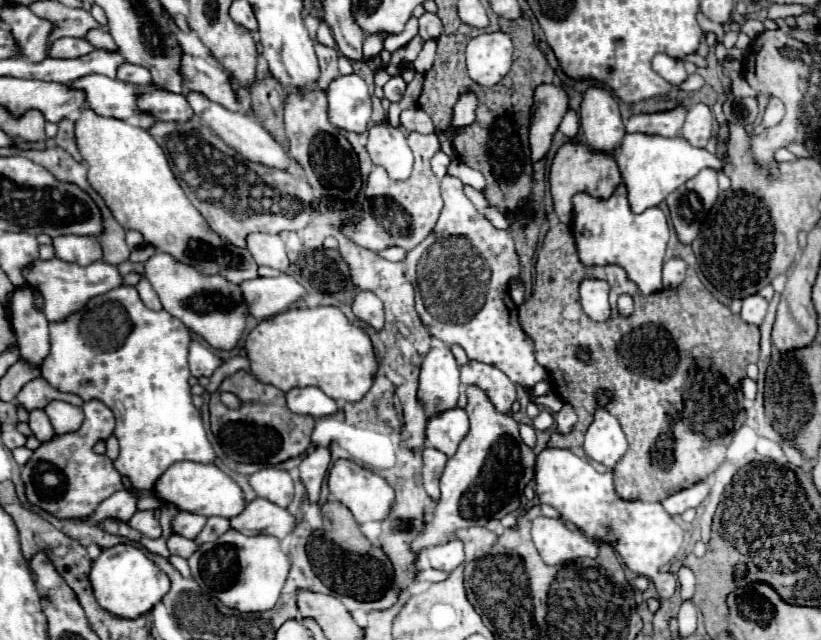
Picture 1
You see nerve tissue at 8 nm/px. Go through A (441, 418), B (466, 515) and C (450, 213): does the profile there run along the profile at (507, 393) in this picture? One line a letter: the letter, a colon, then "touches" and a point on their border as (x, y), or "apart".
A: apart
B: touches (489, 398)
C: touches (497, 368)

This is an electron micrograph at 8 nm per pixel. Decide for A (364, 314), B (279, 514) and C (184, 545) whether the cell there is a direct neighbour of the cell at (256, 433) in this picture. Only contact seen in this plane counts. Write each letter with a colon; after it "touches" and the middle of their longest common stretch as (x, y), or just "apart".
A: apart
B: apart
C: apart

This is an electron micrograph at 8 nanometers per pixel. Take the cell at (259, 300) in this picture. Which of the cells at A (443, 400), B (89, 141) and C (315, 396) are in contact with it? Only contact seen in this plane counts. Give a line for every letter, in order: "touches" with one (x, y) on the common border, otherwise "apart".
A: apart
B: touches (250, 279)
C: apart

